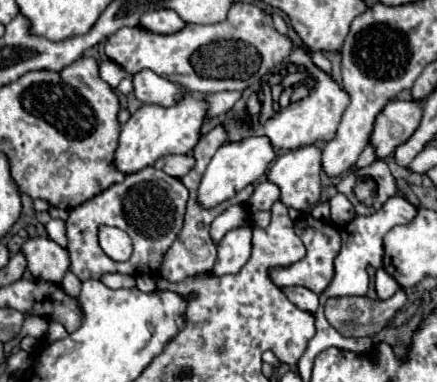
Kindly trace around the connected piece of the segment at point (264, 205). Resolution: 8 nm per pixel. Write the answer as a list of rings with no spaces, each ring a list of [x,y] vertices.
[[[262,181],[260,185],[256,185],[252,197],[248,199],[248,207],[252,213],[268,211],[278,201],[278,195],[280,195],[280,189],[274,183]]]

